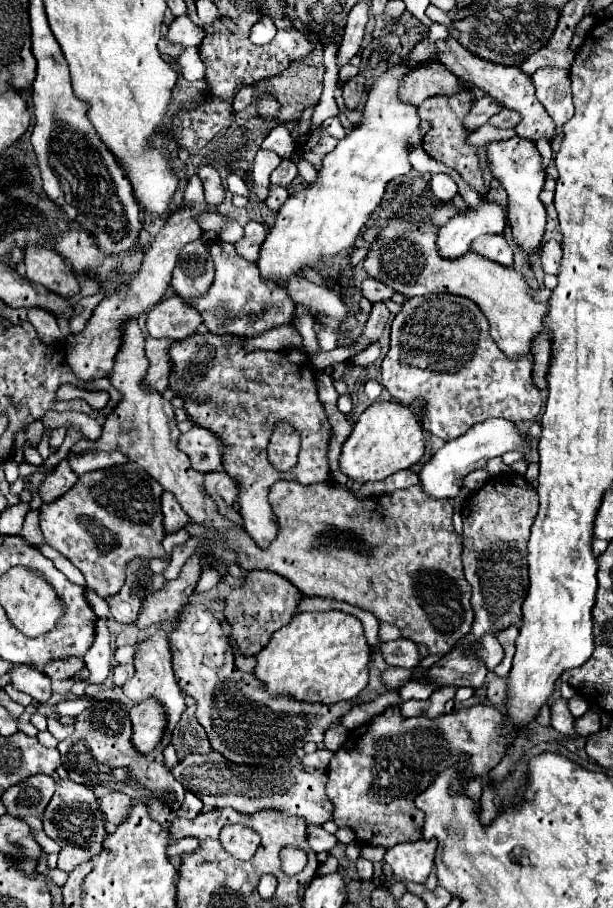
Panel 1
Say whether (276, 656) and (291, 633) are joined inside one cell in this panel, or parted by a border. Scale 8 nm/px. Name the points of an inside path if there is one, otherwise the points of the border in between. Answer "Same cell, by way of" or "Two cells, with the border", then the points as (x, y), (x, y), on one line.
Same cell, by way of (285, 644)

